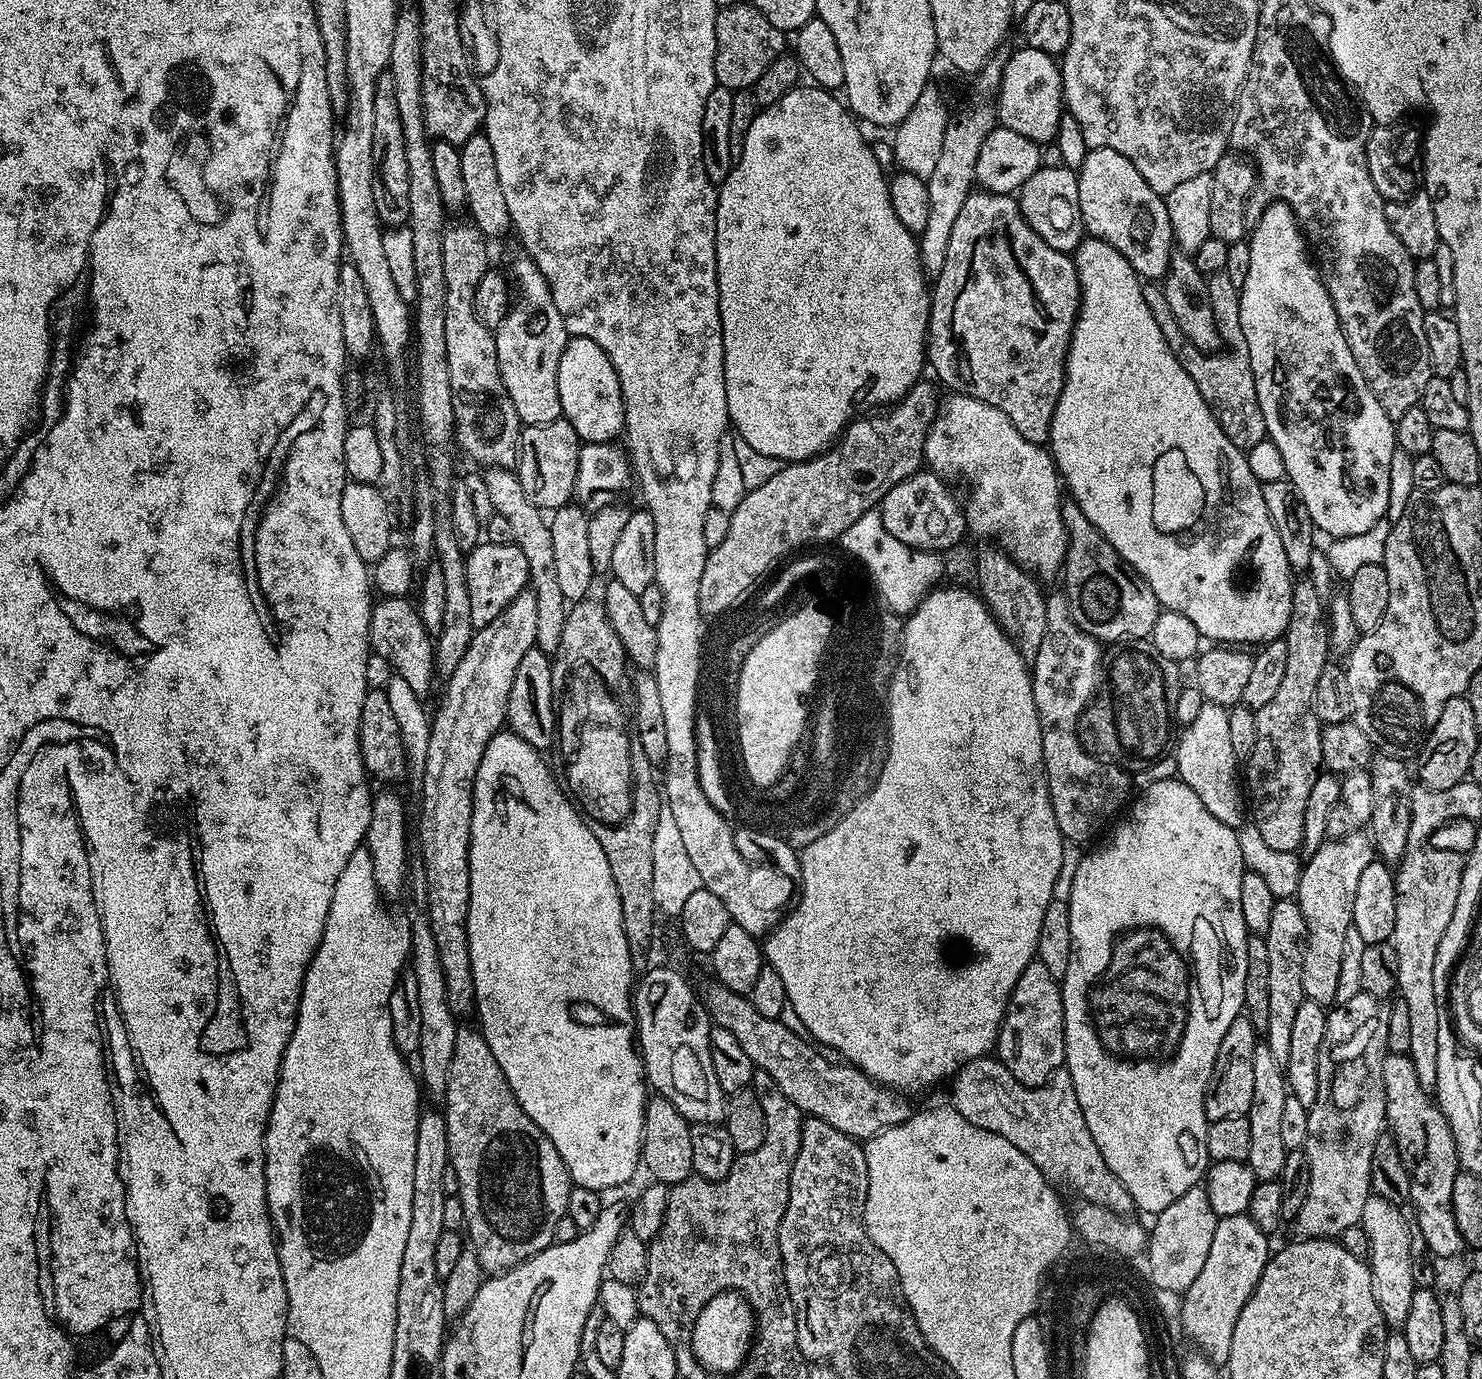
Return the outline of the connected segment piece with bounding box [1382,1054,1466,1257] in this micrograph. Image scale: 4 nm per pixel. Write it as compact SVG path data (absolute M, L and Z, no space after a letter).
M1406 1054L1385 1055L1382 1062L1382 1082L1386 1090L1386 1114L1384 1119L1390 1129L1398 1150L1402 1154L1402 1162L1406 1162L1408 1173L1412 1176L1412 1194L1410 1203L1414 1210L1418 1210L1418 1226L1422 1226L1422 1238L1426 1238L1429 1253L1436 1256L1456 1256L1465 1251L1466 1245L1462 1234L1458 1230L1458 1222L1454 1222L1454 1178L1461 1171L1460 1154L1456 1146L1456 1139L1448 1119L1444 1117L1443 1107L1431 1100L1429 1089L1418 1082L1418 1073L1414 1070L1414 1062Z

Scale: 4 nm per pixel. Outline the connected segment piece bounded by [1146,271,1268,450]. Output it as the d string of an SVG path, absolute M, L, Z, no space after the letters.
M1219 272L1207 277L1210 306L1214 306L1214 322L1218 326L1225 350L1215 354L1199 352L1194 345L1185 340L1182 330L1178 330L1178 322L1174 314L1170 314L1170 306L1166 306L1163 295L1146 295L1146 306L1150 306L1150 314L1154 314L1154 322L1158 322L1158 330L1166 338L1170 350L1178 358L1182 370L1194 378L1194 386L1198 386L1198 394L1206 402L1210 414L1222 426L1226 438L1234 442L1234 446L1247 450L1258 446L1268 434L1266 418L1262 418L1262 406L1258 406L1258 394L1254 390L1254 374L1250 370L1250 346L1246 346L1246 334L1242 334L1242 314L1240 313L1240 290L1230 282L1230 274Z

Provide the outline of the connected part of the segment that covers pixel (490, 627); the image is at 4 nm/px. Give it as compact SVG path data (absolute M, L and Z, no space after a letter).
M525 590L518 594L518 598L514 598L514 602L510 602L510 606L506 606L506 610L502 610L502 614L498 614L498 618L494 618L494 622L490 622L486 626L475 629L472 634L472 641L466 650L466 654L462 654L462 662L458 662L458 666L453 670L452 675L447 677L446 684L448 686L444 690L444 701L440 704L440 709L434 712L431 717L432 729L430 730L430 750L426 750L426 770L422 779L419 781L420 792L424 797L420 800L420 856L424 859L422 870L426 874L426 882L428 883L428 907L426 915L430 922L430 930L434 934L434 942L438 946L438 958L442 962L442 974L446 974L446 998L450 1010L457 1014L463 1012L471 1013L473 1011L476 995L474 994L474 974L470 970L470 946L468 945L468 911L470 910L470 822L472 821L472 795L474 794L474 778L478 774L478 766L482 762L482 754L486 754L486 746L497 732L505 727L508 719L508 703L510 702L510 686L514 686L514 670L518 670L518 665L522 663L522 657L526 654L526 650L536 647L536 635L538 634L538 598L530 590Z

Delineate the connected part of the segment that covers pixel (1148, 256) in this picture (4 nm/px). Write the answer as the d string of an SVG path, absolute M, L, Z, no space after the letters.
M1109 147L1089 149L1076 173L1085 231L1118 250L1141 279L1161 281L1174 254L1173 227L1165 197L1150 188L1128 158Z

